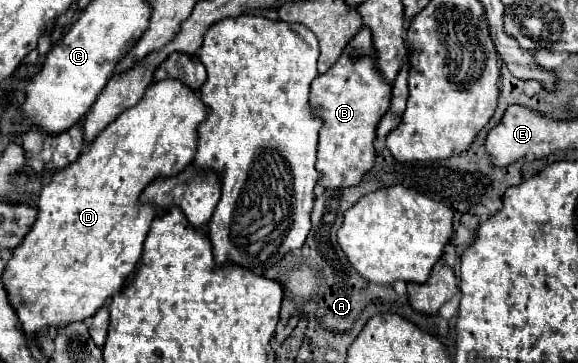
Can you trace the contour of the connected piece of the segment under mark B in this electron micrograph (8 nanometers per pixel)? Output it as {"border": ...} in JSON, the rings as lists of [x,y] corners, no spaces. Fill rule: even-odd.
{"border":[[[363,27],[363,29],[355,35],[355,39],[351,39],[351,43],[345,47],[345,51],[343,51],[343,53],[341,53],[341,57],[337,59],[335,67],[331,67],[327,73],[323,73],[323,75],[315,77],[315,81],[311,83],[311,109],[315,111],[315,117],[319,117],[319,119],[323,121],[323,127],[321,127],[321,131],[319,131],[319,157],[317,157],[317,171],[319,171],[321,175],[319,175],[319,183],[317,183],[317,185],[321,185],[321,187],[325,187],[325,189],[353,187],[355,183],[359,183],[359,181],[361,181],[361,177],[363,177],[367,171],[371,171],[371,167],[375,165],[375,147],[373,147],[375,131],[377,131],[377,125],[379,125],[381,115],[383,115],[383,113],[387,113],[389,103],[391,103],[391,85],[389,85],[389,83],[385,83],[385,81],[383,81],[383,77],[379,75],[379,71],[375,69],[375,47],[373,47],[373,43],[371,43],[371,31],[369,31],[367,27]]]}

